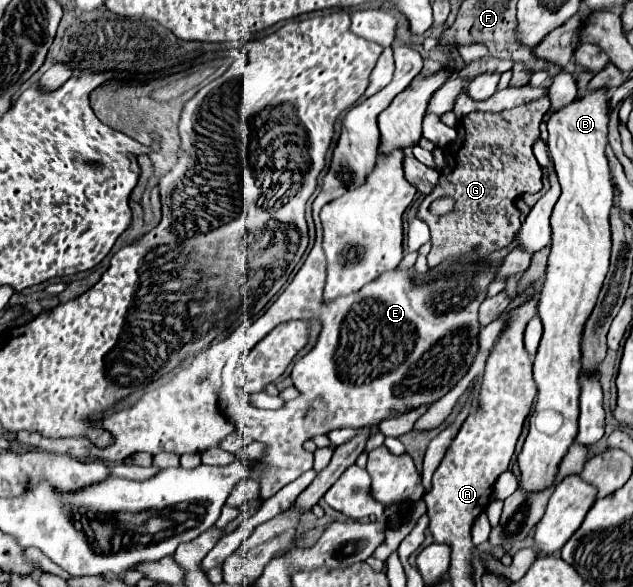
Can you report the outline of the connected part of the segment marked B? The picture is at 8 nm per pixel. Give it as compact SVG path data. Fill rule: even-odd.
M598 89L592 93L586 93L584 97L572 101L568 107L562 107L556 115L550 117L546 123L548 127L548 151L554 161L554 169L558 173L558 181L562 187L562 193L554 205L552 211L552 251L548 255L546 265L546 277L544 285L540 287L538 295L538 317L544 325L544 335L540 339L540 347L534 359L534 381L538 385L538 397L534 413L530 415L530 433L524 441L524 451L518 455L518 487L524 493L538 493L552 485L556 485L558 479L558 463L566 455L568 447L574 443L578 433L578 397L580 397L580 339L586 319L590 317L598 293L602 289L602 281L608 273L610 265L610 223L608 215L612 209L612 183L610 183L610 169L604 155L606 143L608 143L608 99L610 93L606 89Z

